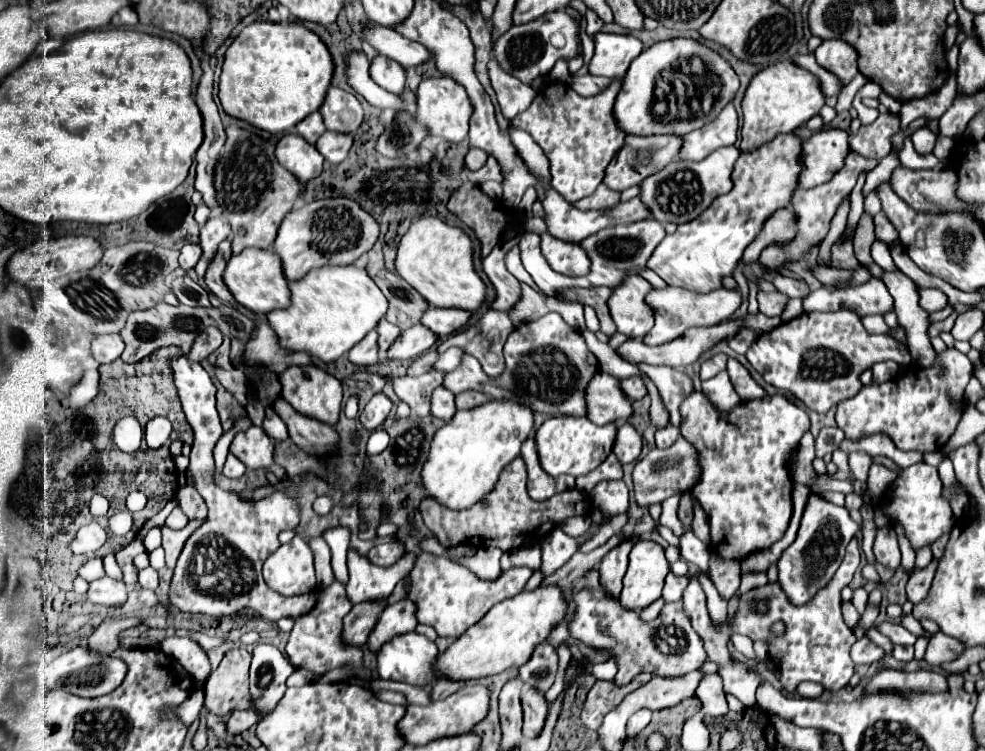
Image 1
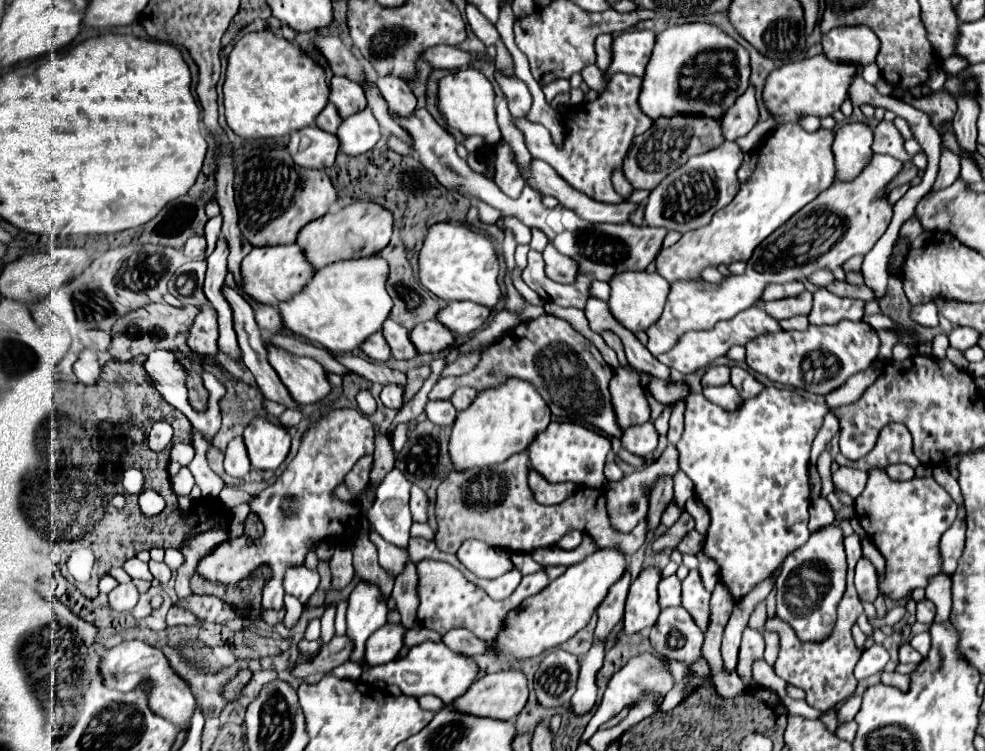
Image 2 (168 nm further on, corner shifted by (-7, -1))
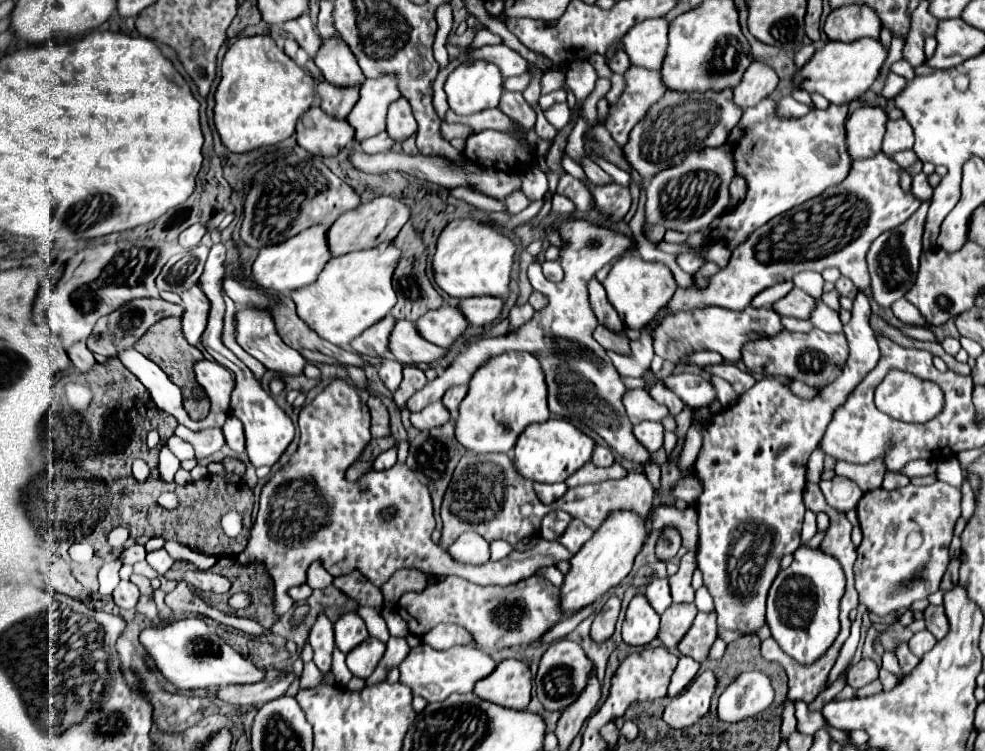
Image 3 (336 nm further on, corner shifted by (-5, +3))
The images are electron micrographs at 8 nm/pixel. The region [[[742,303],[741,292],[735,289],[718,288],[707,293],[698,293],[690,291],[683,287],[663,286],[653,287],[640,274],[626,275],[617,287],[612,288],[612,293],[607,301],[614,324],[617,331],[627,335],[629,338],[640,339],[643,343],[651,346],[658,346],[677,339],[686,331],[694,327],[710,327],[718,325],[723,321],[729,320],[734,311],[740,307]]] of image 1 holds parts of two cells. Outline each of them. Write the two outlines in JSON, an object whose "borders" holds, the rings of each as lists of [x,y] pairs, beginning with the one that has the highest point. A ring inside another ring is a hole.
{"borders":[[[[640,274],[626,275],[607,301],[617,331],[629,338],[642,340],[653,327],[654,311],[647,303],[647,295],[655,287]]],[[[663,286],[654,288],[647,295],[647,303],[653,308],[655,322],[641,341],[647,345],[658,346],[677,339],[683,331],[690,328],[710,327],[729,320],[740,307],[742,295],[737,288],[718,288],[707,293],[698,293],[683,287]]]]}

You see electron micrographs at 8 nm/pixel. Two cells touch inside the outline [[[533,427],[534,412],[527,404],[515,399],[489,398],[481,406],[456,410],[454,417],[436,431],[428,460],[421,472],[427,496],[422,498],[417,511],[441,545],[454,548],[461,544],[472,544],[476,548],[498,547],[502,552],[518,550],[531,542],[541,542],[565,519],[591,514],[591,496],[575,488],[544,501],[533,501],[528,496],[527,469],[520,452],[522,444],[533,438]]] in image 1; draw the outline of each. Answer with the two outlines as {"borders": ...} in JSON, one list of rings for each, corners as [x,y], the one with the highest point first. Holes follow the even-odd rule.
{"borders":[[[[491,399],[478,407],[456,410],[450,421],[443,424],[432,438],[430,454],[422,468],[421,478],[427,496],[433,497],[449,509],[462,510],[471,507],[494,489],[500,472],[514,458],[520,456],[522,444],[533,438],[534,412],[527,404],[515,399]]],[[[518,456],[506,465],[494,484],[494,489],[471,507],[453,510],[430,496],[420,501],[417,511],[431,533],[445,547],[454,548],[461,544],[479,547],[498,547],[502,552],[518,550],[519,547],[541,542],[555,527],[570,517],[589,516],[593,505],[591,496],[578,489],[566,490],[544,501],[533,501],[527,493],[527,469]]]]}

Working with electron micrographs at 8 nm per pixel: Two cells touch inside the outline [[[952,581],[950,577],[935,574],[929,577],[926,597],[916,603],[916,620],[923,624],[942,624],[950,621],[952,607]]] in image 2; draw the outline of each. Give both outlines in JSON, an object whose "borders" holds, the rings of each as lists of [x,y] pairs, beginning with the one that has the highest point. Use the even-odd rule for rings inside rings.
{"borders":[[[[935,574],[929,577],[925,590],[926,597],[936,606],[936,614],[933,620],[935,624],[942,624],[950,621],[952,607],[952,581],[950,577]]],[[[924,597],[922,600],[916,603],[917,614],[916,620],[923,624],[932,625],[936,614],[936,606],[928,600],[928,597]]]]}

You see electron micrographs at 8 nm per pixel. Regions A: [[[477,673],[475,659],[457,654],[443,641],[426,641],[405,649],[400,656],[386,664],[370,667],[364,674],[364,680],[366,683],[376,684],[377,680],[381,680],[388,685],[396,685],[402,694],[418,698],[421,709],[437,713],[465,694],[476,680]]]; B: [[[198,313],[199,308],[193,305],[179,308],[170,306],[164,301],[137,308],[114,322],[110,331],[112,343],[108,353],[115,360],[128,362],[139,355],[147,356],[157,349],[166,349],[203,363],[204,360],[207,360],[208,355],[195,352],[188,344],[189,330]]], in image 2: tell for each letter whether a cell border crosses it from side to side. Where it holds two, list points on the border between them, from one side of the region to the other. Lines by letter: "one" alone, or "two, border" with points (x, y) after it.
A: two, border (418, 698), (423, 694), (434, 694), (445, 705)
B: one

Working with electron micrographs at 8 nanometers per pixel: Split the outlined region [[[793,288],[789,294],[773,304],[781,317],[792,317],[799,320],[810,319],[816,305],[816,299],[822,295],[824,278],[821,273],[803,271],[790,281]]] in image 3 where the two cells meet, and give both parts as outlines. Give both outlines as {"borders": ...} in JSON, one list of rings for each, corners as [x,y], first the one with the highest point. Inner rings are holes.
{"borders":[[[[803,271],[796,274],[790,281],[794,288],[799,288],[812,296],[812,298],[820,299],[822,295],[824,278],[822,278],[821,273],[816,273],[812,271]]],[[[793,287],[789,294],[773,304],[772,310],[775,310],[781,317],[807,320],[810,319],[815,305],[816,298],[812,298],[803,290]]]]}

